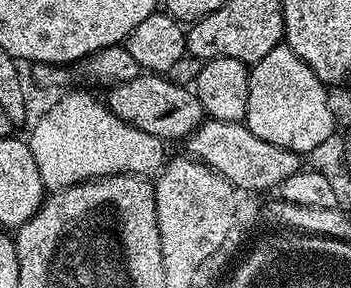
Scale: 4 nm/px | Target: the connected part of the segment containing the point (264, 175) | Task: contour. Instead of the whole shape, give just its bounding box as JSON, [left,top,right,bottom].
[187,118,302,192]

